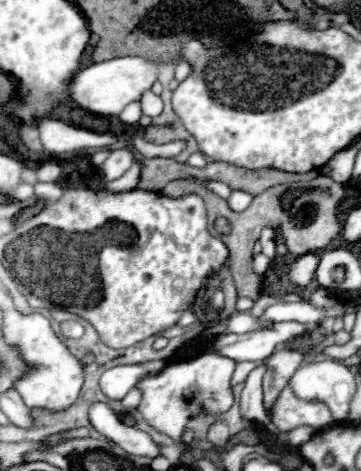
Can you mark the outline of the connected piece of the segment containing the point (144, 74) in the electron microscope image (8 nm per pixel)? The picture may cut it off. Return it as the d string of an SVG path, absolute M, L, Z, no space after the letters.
M124 56L112 58L106 62L90 64L80 70L70 82L72 100L84 110L100 116L118 116L130 102L140 102L140 98L152 88L158 78L156 64L140 58L140 56Z

